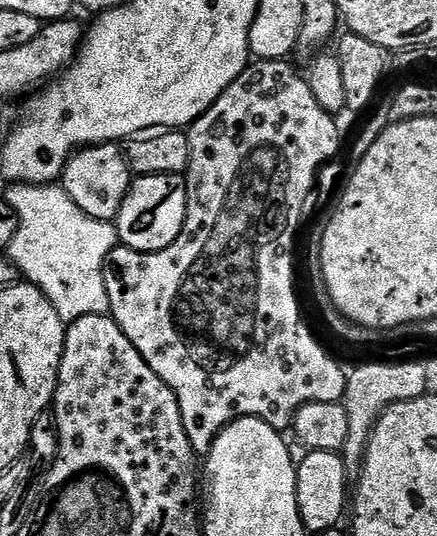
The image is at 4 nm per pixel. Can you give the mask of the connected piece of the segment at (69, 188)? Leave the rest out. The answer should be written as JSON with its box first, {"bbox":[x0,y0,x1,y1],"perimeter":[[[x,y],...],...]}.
{"bbox":[62,143,134,223],"perimeter":[[[100,143],[97,147],[85,147],[76,152],[64,166],[62,186],[65,193],[90,217],[107,223],[115,220],[122,209],[126,193],[132,188],[134,172],[116,143]]]}

